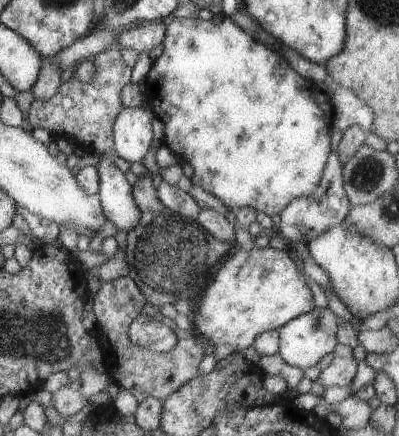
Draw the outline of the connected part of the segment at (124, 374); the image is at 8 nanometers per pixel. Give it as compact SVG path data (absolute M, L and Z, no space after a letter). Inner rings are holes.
M129 275L102 283L97 296L93 298L92 311L97 319L92 333L96 336L95 340L104 357L106 377L120 388L129 390L137 402L143 402L149 396L165 400L167 396L199 374L199 364L209 352L205 343L191 330L180 330L172 318L164 317L159 308L145 298ZM139 315L159 319L169 326L177 335L175 347L167 352L158 353L131 344L127 332L131 322Z

